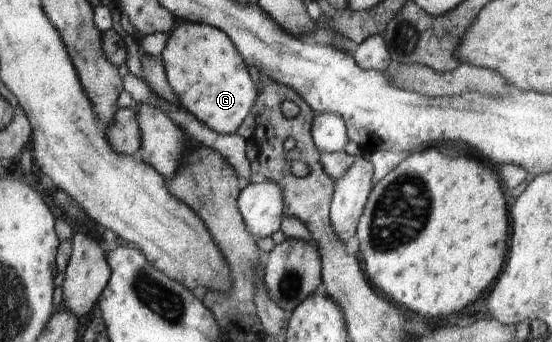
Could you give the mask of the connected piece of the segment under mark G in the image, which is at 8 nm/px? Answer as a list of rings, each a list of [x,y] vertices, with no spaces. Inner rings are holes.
[[[179,21],[159,56],[182,107],[214,132],[225,135],[236,133],[259,96],[252,84],[249,66],[234,46],[235,43],[219,27]]]

